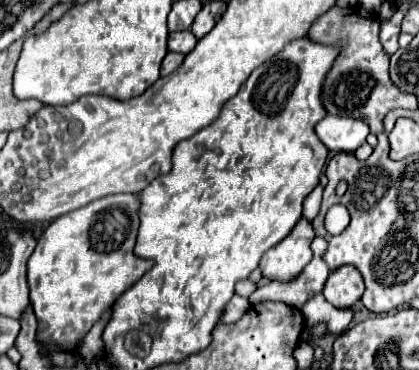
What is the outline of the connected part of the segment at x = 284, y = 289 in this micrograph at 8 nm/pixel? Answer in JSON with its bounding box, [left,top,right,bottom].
[248,237,330,309]

